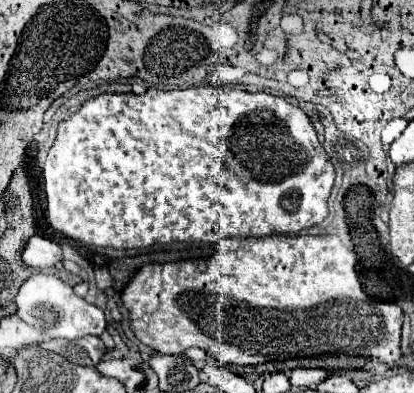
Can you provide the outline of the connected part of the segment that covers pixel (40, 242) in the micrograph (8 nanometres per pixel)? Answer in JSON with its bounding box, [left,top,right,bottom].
[21,236,63,268]

